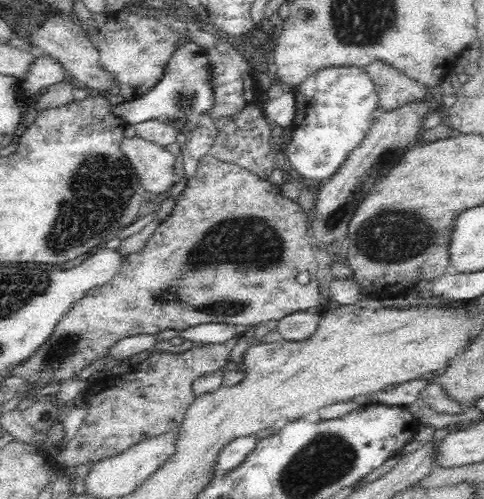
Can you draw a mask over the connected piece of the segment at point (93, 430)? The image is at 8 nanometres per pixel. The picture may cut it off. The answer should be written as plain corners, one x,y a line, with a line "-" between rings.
228,339
222,344
192,347
177,354
153,350
147,359
134,364
132,374
120,378
118,384
104,388
90,398
88,416
69,442
68,448
58,453
53,463
65,468
112,458
141,440
180,427
195,400
191,390
192,382
199,376
225,369
232,346
232,340

